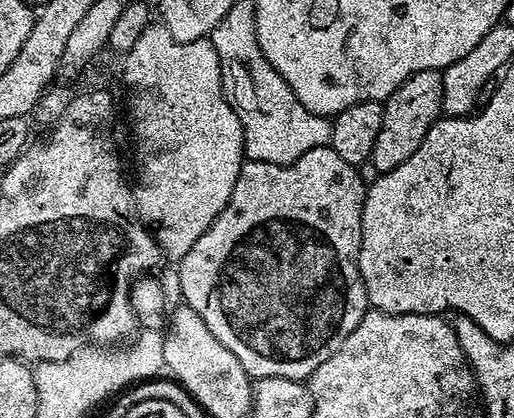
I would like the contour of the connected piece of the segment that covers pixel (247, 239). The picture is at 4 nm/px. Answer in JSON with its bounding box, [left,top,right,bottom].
[177,146,370,381]

